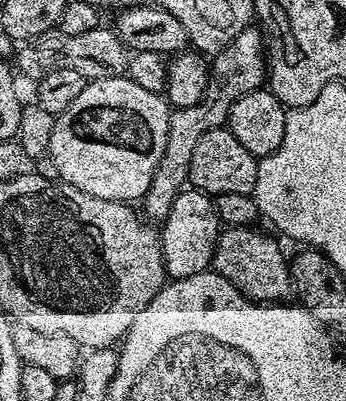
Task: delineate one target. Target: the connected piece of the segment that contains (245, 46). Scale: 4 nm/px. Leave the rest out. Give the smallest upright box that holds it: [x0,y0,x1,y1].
[143,28,267,224]

